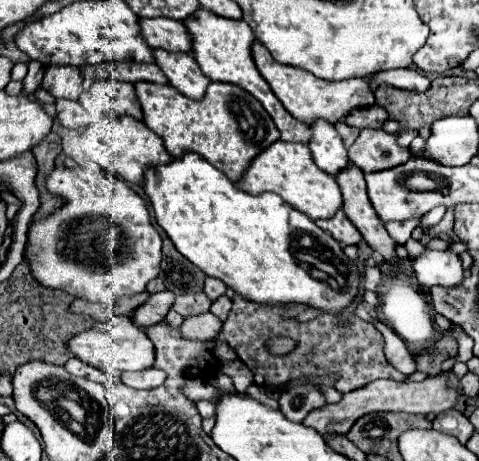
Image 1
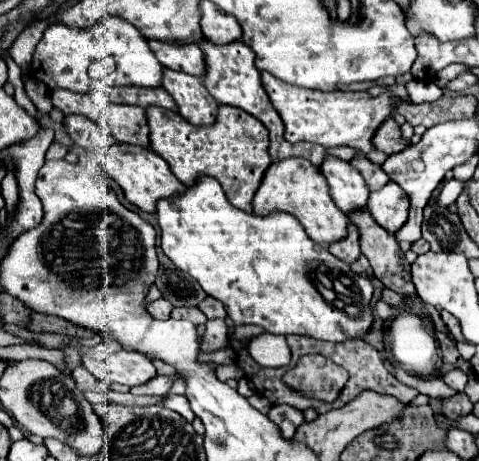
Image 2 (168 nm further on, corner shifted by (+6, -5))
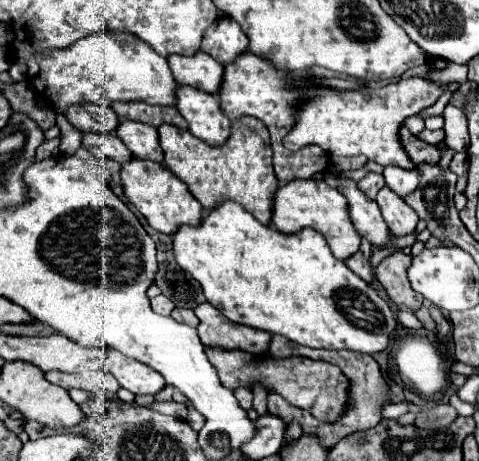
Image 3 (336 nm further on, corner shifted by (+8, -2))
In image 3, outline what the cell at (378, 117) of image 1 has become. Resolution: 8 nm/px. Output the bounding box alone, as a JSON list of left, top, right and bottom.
[400,126,442,164]

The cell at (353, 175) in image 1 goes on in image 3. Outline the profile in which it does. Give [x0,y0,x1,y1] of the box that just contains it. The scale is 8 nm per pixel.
[376,252,424,310]

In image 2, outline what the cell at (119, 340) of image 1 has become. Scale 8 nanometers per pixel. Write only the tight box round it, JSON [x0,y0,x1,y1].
[82,339,156,387]

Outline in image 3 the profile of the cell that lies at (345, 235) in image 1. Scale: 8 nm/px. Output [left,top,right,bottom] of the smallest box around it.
[346,240,374,284]

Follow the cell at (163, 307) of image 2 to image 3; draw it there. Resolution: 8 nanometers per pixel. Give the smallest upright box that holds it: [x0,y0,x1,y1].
[152,294,174,316]

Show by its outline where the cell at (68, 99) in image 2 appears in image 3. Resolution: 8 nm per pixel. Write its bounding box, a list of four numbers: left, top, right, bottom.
[66,104,120,134]

